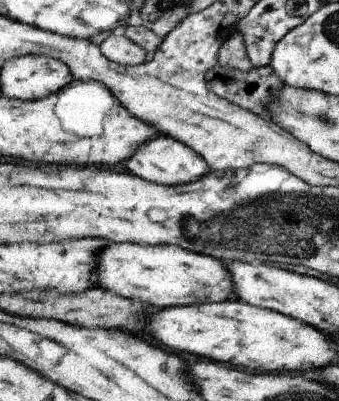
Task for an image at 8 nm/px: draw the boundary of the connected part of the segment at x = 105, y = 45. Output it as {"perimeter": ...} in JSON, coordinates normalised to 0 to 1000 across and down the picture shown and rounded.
{"perimeter":[[[354,80],[313,95],[295,112],[295,127],[310,145],[351,162],[413,162],[442,142],[416,112],[381,100]]]}

